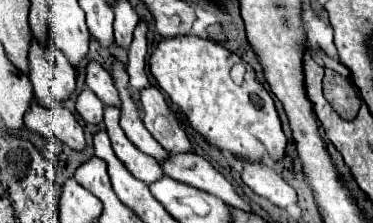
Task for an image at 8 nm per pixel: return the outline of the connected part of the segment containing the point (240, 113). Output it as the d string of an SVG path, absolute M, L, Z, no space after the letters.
M196 35L170 37L158 43L150 57L150 73L170 101L180 107L186 115L190 127L200 133L212 147L228 151L230 155L244 161L262 161L266 151L270 151L272 161L280 161L286 153L286 135L280 125L278 111L274 107L270 91L256 79L254 69L246 63L242 81L232 79L232 65L242 59L216 45L208 39Z

